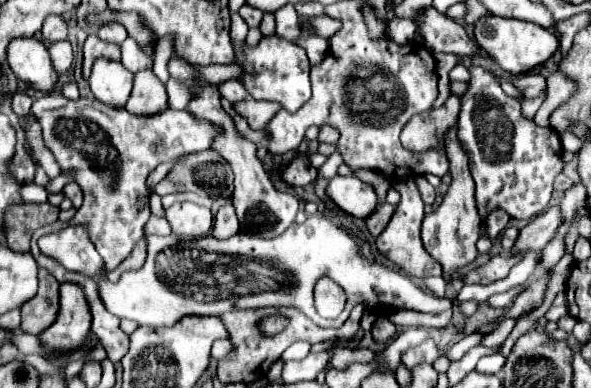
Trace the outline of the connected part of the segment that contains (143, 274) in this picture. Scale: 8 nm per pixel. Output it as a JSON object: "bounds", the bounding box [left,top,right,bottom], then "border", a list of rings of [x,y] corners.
{"bounds":[39,214,451,326],"border":[[[317,214],[309,216],[303,224],[293,224],[271,240],[243,232],[221,242],[213,236],[201,236],[197,240],[173,234],[148,236],[145,264],[137,270],[127,270],[115,284],[105,278],[103,260],[83,228],[69,226],[57,234],[43,236],[39,248],[43,254],[57,258],[69,272],[91,278],[99,276],[99,296],[105,308],[117,318],[135,320],[139,326],[173,326],[187,314],[221,316],[229,310],[265,308],[273,304],[295,304],[303,312],[315,312],[313,286],[321,276],[329,276],[345,290],[345,314],[349,314],[355,304],[369,308],[377,308],[379,304],[379,308],[409,308],[417,312],[451,308],[449,298],[425,294],[425,290],[403,272],[367,262],[355,240],[343,228],[333,224],[327,216]]]}

